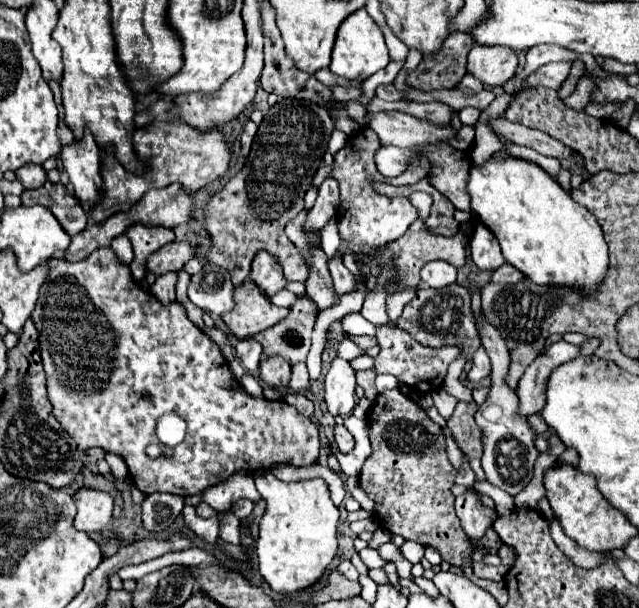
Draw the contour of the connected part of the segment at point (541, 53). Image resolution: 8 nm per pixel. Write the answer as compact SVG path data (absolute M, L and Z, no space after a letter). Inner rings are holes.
M535 45L535 47L531 47L531 49L527 51L527 65L525 65L523 73L521 73L521 75L515 75L511 81L507 81L503 89L505 89L505 91L511 91L513 85L521 83L527 75L531 75L531 73L537 71L539 67L543 67L543 65L547 65L547 63L553 63L553 61L583 61L587 69L593 69L594 75L600 77L610 77L614 75L601 69L601 67L595 63L593 55L581 55L581 53L569 51L569 49L565 49L565 47L559 47L559 45Z

